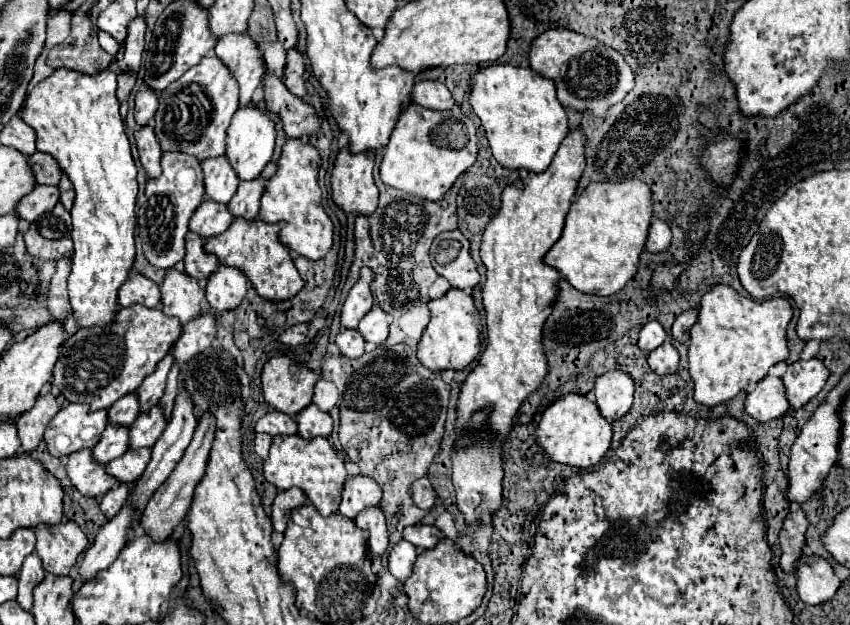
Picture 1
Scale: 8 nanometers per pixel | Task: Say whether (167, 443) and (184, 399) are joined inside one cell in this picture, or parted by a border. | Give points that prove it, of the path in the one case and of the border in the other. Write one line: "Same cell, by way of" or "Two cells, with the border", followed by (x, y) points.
Same cell, by way of (178, 419)

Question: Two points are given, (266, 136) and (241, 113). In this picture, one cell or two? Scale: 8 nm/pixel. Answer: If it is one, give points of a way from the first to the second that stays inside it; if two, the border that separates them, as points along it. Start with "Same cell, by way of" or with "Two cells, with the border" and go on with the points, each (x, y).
Same cell, by way of (264, 128)

